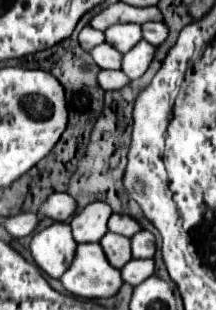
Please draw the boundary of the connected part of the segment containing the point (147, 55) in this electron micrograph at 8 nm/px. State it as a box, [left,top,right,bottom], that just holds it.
[122,40,156,80]

